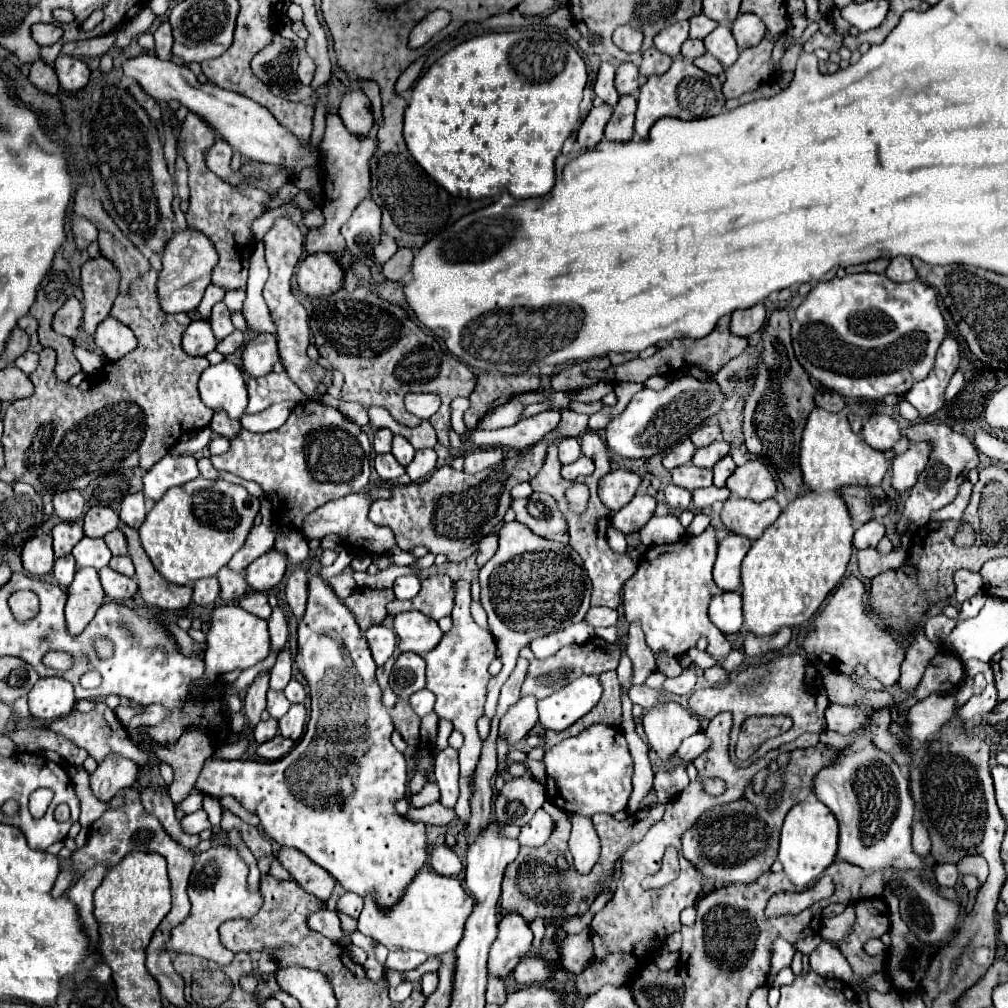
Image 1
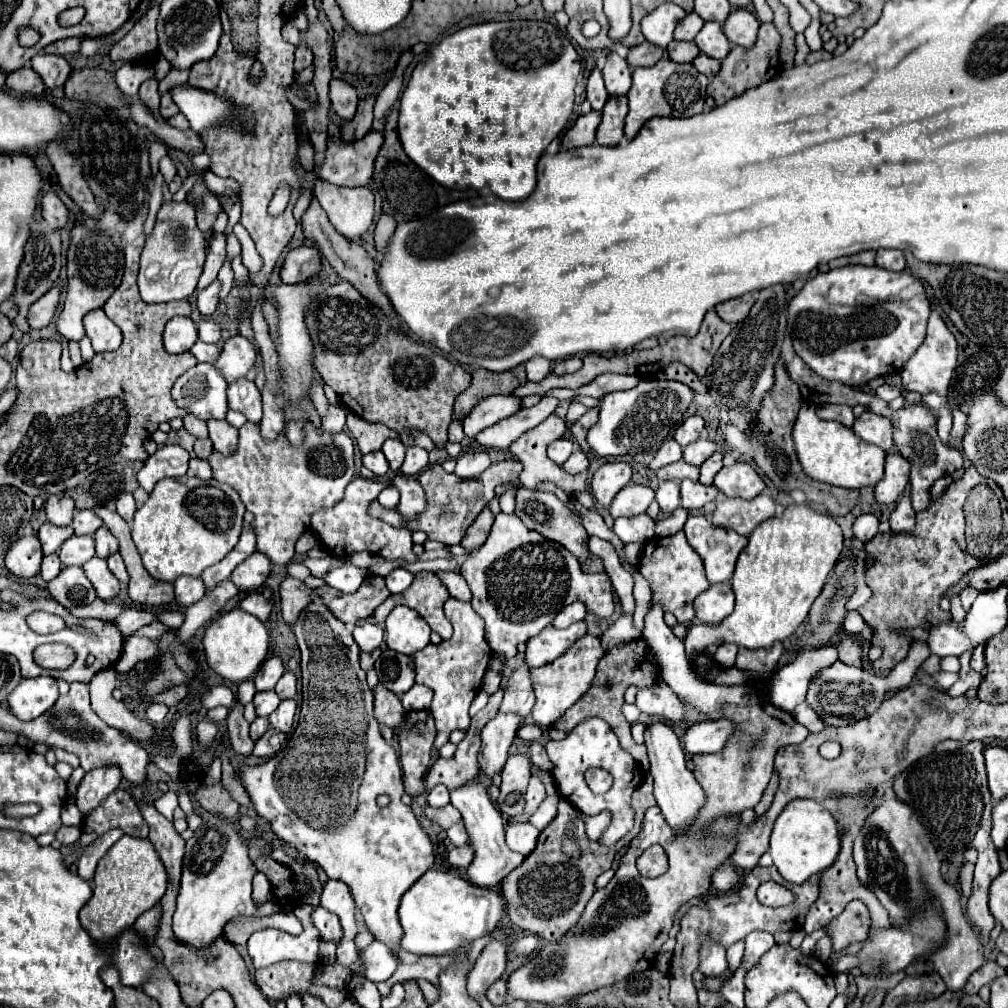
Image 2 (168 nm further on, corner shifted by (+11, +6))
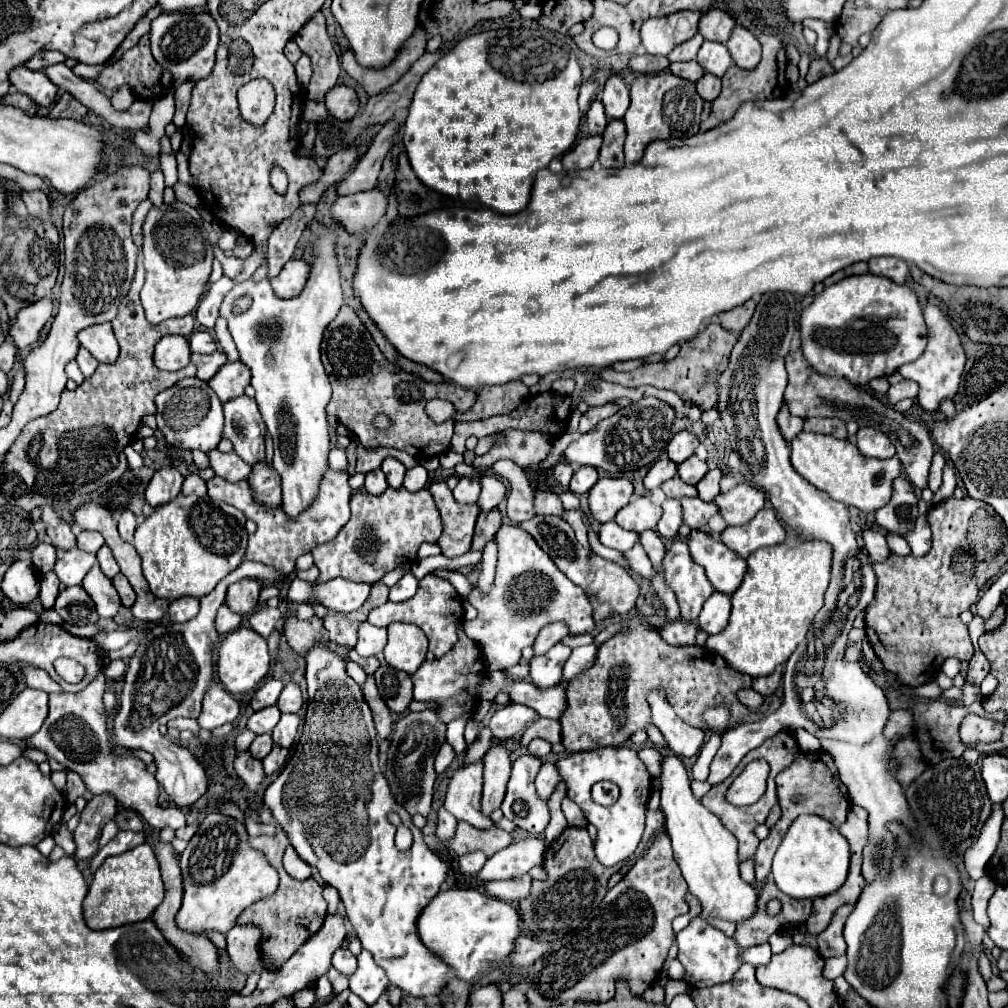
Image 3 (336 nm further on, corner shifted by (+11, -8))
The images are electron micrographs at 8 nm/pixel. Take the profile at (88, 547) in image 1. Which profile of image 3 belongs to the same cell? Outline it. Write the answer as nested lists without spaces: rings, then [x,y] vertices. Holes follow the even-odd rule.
[[[74,547],[74,549],[68,549],[58,555],[54,573],[58,575],[58,579],[64,585],[80,585],[84,575],[92,569],[94,563],[96,563],[94,553],[86,553],[86,551],[80,551],[78,547]]]

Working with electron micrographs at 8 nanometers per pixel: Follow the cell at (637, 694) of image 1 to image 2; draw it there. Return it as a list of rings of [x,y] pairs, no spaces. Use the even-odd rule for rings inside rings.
[[[664,681],[656,683],[650,689],[638,691],[636,705],[642,713],[656,715],[656,717],[668,721],[670,725],[678,725],[686,717],[686,707]]]

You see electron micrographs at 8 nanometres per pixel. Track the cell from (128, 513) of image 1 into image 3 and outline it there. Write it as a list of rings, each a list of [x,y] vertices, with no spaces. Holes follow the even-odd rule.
[[[124,509],[124,511],[122,511],[122,515],[120,515],[120,521],[118,521],[118,531],[120,531],[122,539],[126,539],[126,541],[132,541],[136,525],[138,525],[138,521],[136,521],[136,515],[134,515],[130,509]]]

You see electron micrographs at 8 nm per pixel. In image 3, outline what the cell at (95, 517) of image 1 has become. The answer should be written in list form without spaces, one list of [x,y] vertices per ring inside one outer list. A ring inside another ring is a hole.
[[[80,531],[78,533],[78,547],[82,551],[88,551],[88,553],[96,553],[102,545],[104,545],[104,537],[98,533],[98,531]]]

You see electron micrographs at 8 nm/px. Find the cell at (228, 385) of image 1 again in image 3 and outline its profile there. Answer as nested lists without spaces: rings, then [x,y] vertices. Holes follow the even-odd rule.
[[[184,379],[174,387],[162,391],[156,399],[156,421],[158,429],[164,433],[170,445],[178,445],[184,449],[200,449],[208,453],[214,449],[222,439],[224,429],[224,415],[222,415],[222,401],[210,389],[206,381],[200,379]]]

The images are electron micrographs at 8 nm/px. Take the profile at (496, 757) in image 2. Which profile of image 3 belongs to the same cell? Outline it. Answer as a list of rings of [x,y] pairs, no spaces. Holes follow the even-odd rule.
[[[496,743],[486,751],[484,759],[484,791],[482,791],[482,811],[490,815],[496,807],[500,807],[504,793],[506,793],[506,783],[510,777],[510,751],[506,749],[504,743]]]

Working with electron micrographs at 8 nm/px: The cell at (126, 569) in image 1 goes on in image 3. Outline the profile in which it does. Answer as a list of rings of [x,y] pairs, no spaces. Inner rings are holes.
[[[118,573],[118,575],[112,579],[112,583],[114,583],[114,587],[116,587],[116,591],[118,591],[120,599],[122,599],[122,605],[124,605],[124,607],[132,607],[134,599],[136,599],[136,593],[134,593],[132,585],[128,583],[128,579],[126,579],[122,573]]]

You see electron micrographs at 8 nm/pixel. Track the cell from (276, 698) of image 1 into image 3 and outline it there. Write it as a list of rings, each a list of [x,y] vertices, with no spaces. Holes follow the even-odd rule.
[[[276,705],[272,707],[266,707],[266,709],[260,709],[256,713],[252,713],[252,717],[248,719],[248,729],[254,731],[256,735],[262,735],[262,733],[272,733],[272,727],[278,723],[280,719],[280,711]]]

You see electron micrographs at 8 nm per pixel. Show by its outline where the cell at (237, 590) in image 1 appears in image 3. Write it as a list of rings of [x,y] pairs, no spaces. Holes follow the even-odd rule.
[[[222,605],[218,609],[218,617],[216,617],[216,631],[220,635],[226,635],[226,633],[234,631],[240,625],[240,621],[242,621],[242,617],[238,613],[234,613],[226,605]]]

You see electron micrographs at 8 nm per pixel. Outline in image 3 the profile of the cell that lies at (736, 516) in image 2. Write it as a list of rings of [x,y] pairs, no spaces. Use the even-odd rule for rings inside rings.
[[[764,507],[756,513],[756,517],[740,527],[726,527],[720,533],[720,541],[736,551],[740,557],[748,557],[752,551],[768,545],[776,545],[784,541],[784,527],[776,517],[776,511],[772,507]]]

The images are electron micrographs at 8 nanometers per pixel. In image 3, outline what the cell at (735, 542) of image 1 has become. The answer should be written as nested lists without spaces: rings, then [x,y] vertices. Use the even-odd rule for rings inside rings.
[[[692,529],[688,535],[688,549],[692,559],[704,567],[716,591],[732,595],[740,587],[746,573],[746,561],[722,541],[712,539],[702,529]]]

